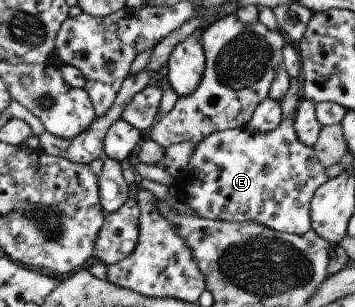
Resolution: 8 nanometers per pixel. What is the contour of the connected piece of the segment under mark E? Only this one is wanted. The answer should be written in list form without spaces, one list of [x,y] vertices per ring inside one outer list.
[[[293,118],[281,119],[278,127],[270,132],[258,133],[251,132],[247,127],[236,129],[227,129],[219,132],[211,133],[204,140],[200,140],[195,144],[190,157],[188,158],[186,169],[178,174],[178,199],[183,203],[188,204],[201,218],[210,218],[211,220],[226,220],[229,222],[247,222],[255,221],[268,229],[273,229],[275,232],[286,232],[289,234],[302,235],[306,230],[310,230],[309,218],[309,201],[312,194],[316,191],[319,185],[322,185],[328,178],[325,174],[325,168],[317,160],[313,146],[304,145],[297,137],[293,128]]]

